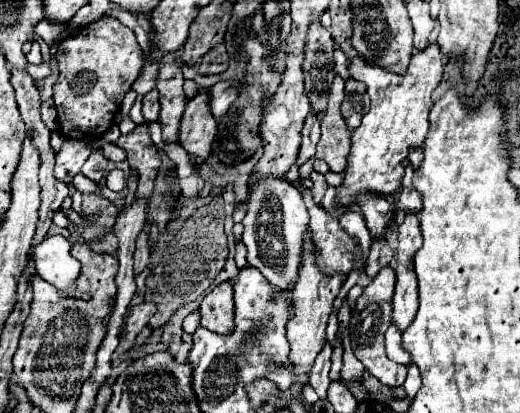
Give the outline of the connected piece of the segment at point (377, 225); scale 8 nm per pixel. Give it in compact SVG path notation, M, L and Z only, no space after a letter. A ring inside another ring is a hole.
M365 192L363 196L359 196L359 208L363 212L363 218L367 222L371 236L377 240L385 238L387 228L393 222L393 216L391 216L393 204L385 196L375 196Z

